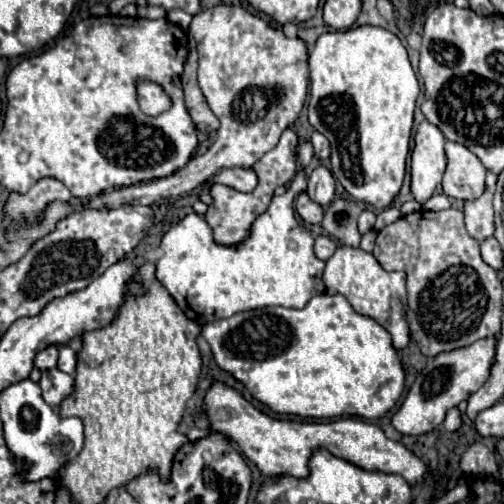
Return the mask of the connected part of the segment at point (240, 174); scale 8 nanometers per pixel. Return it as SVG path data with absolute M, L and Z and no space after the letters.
M234 167L234 169L224 169L224 171L216 173L214 177L210 177L210 181L212 183L224 183L228 187L234 187L238 191L248 193L248 191L252 191L256 187L258 177L256 177L256 173L252 169Z

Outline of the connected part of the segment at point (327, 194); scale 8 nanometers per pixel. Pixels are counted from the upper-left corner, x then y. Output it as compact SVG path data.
M316 167L308 179L308 189L306 193L310 195L312 201L320 203L322 207L326 207L332 199L334 199L334 177L328 171L328 167Z

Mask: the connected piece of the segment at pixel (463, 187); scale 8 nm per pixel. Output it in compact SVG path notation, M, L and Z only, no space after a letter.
M446 141L446 173L442 179L444 193L452 199L476 199L484 193L486 169L480 159L464 145Z

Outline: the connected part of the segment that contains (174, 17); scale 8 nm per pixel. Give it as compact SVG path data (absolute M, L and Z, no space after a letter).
M173 9L167 15L168 20L178 25L181 29L186 31L192 21L192 15L182 11L182 9Z

